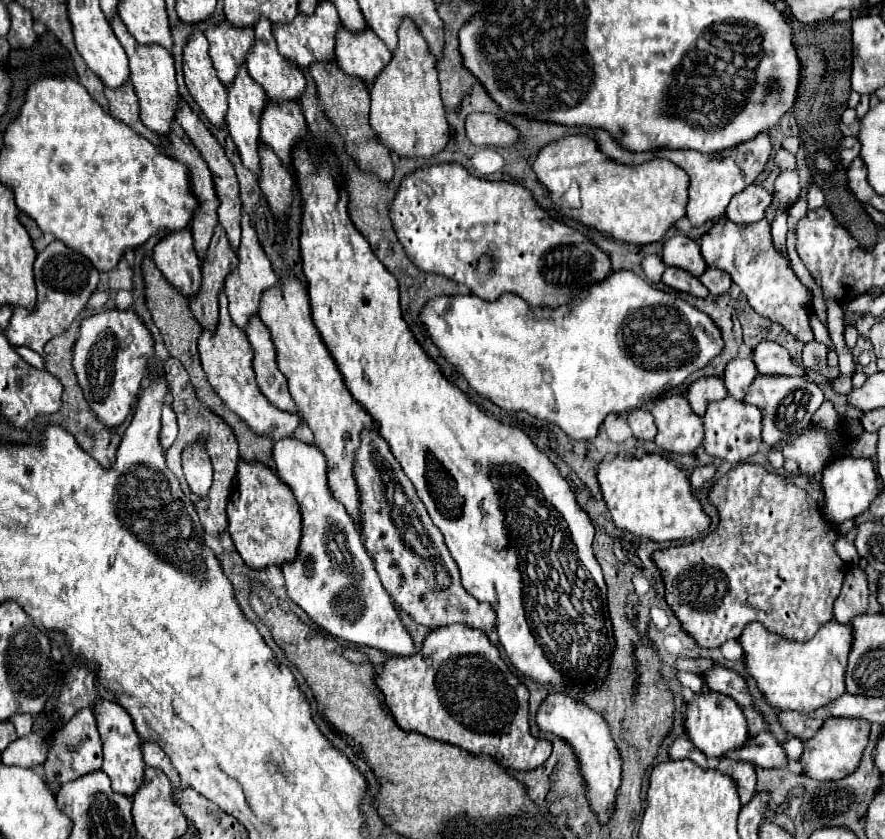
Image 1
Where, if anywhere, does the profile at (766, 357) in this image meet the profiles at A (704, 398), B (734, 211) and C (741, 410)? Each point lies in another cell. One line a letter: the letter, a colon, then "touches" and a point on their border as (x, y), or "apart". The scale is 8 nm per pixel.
A: apart
B: apart
C: apart

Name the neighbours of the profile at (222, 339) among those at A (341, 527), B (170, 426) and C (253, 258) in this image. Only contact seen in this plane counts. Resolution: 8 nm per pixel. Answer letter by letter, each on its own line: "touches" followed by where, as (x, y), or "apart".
A: touches (284, 439)
B: apart
C: touches (229, 313)

